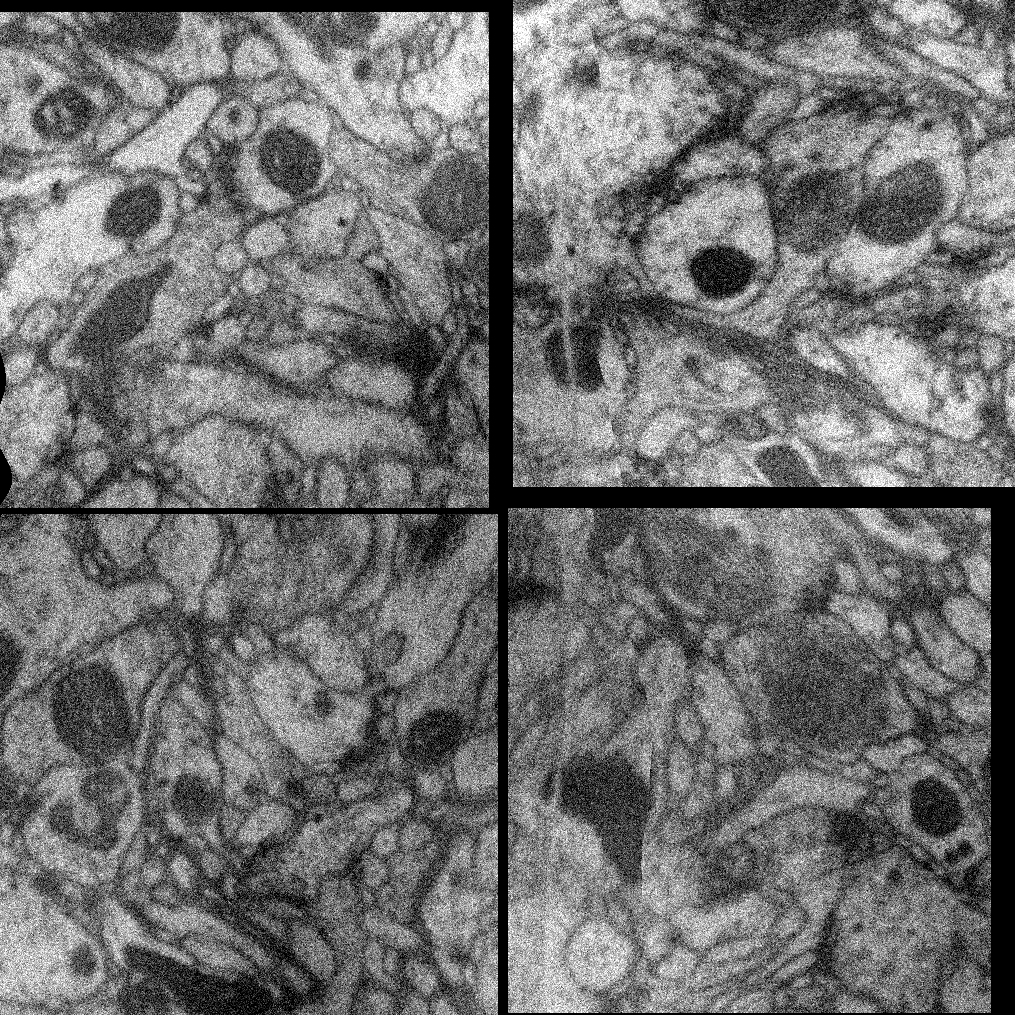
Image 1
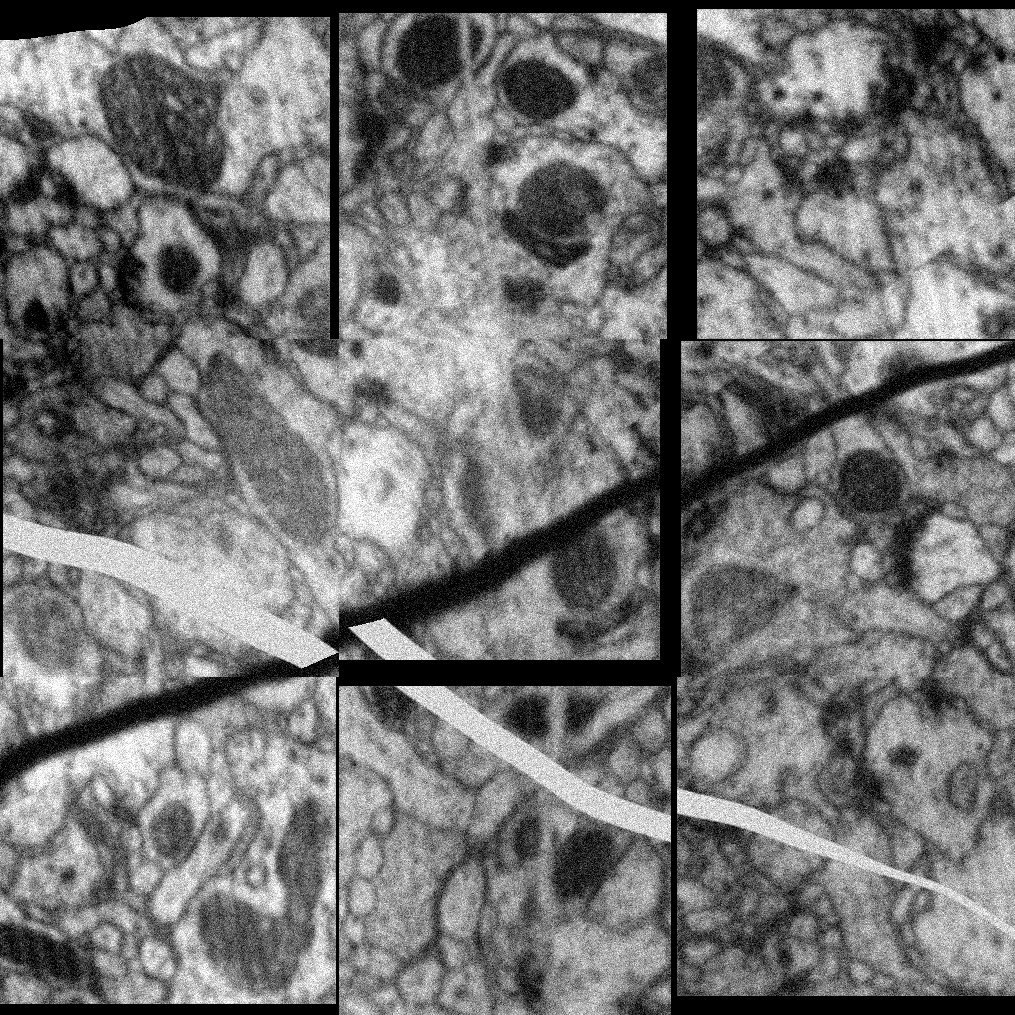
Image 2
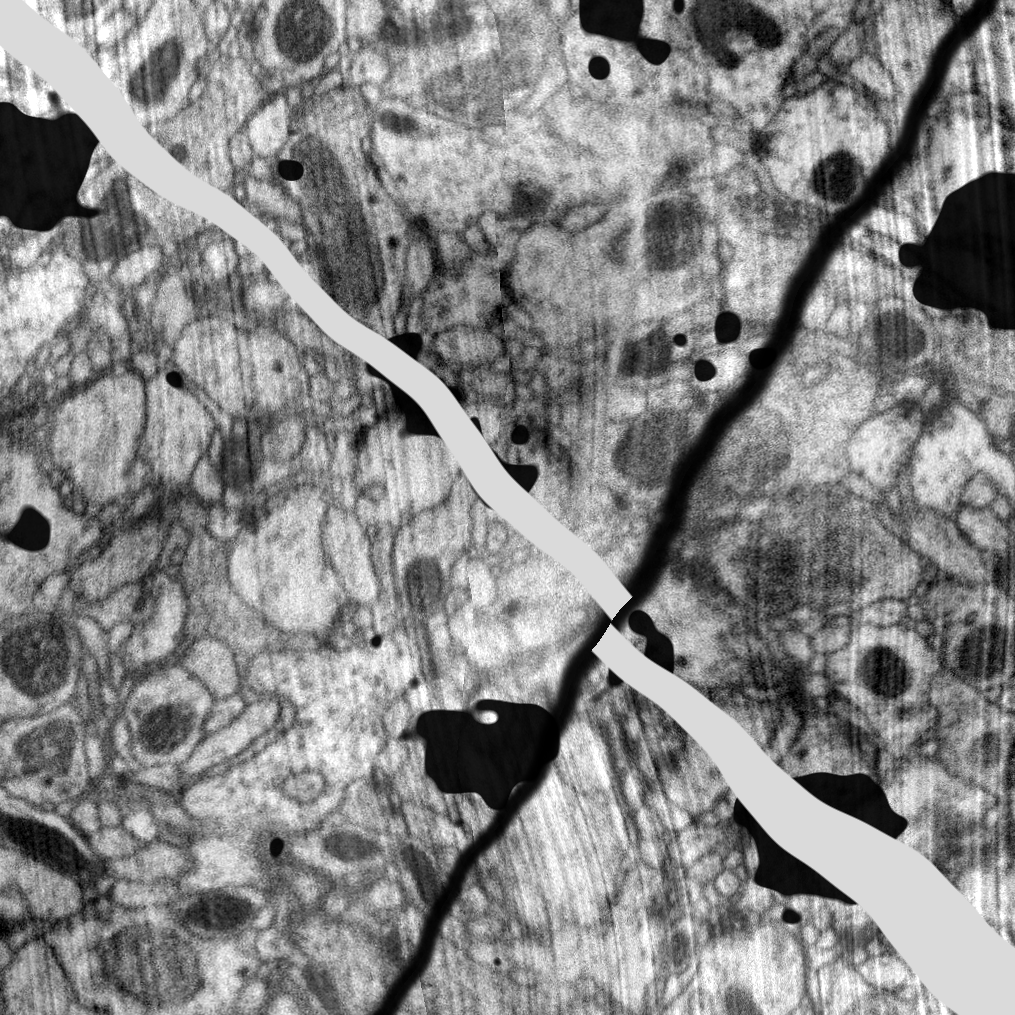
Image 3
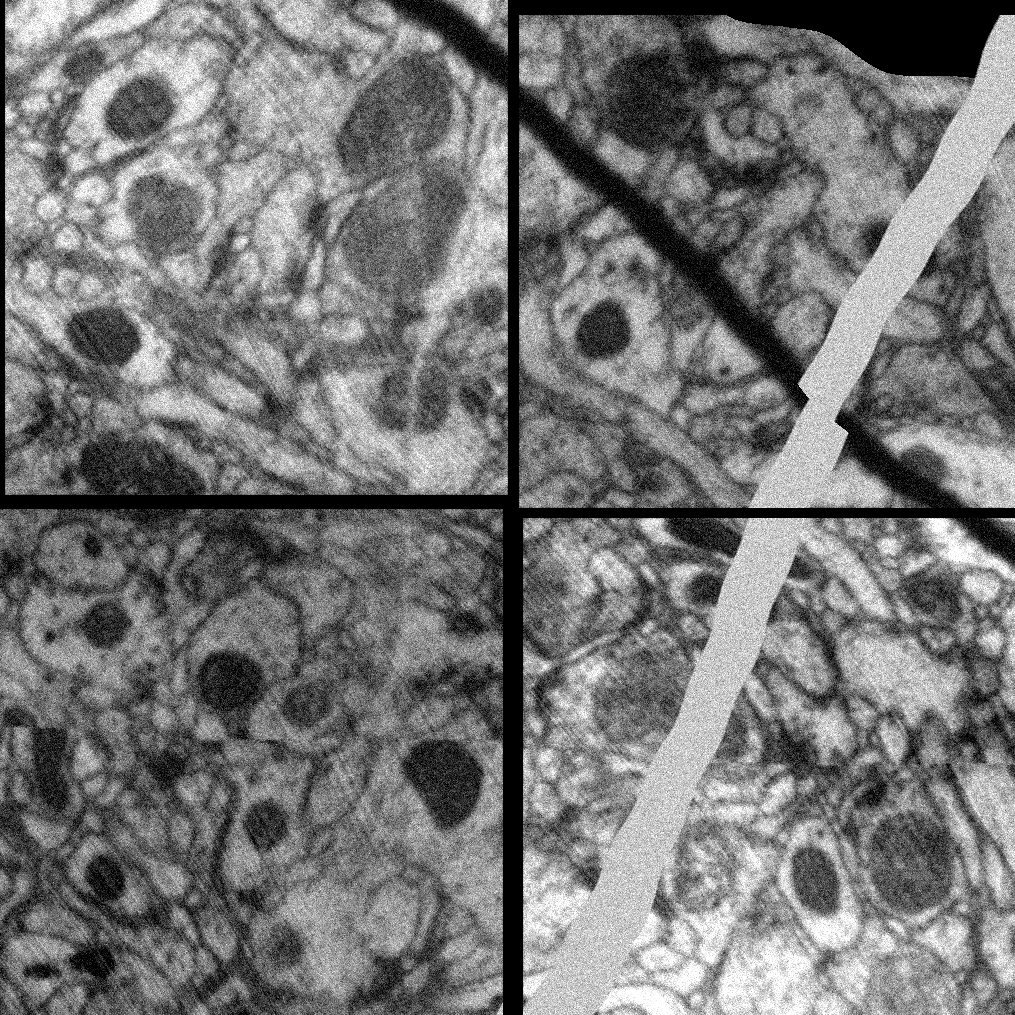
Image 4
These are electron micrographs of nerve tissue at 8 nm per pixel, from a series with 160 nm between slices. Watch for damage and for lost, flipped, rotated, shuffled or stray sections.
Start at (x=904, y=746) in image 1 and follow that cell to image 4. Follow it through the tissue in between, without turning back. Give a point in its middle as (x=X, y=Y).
(x=779, y=794)

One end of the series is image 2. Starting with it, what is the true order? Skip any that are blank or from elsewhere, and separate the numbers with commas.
2, 3, 1, 4

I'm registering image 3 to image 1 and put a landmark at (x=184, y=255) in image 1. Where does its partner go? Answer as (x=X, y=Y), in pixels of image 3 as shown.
(x=196, y=134)

